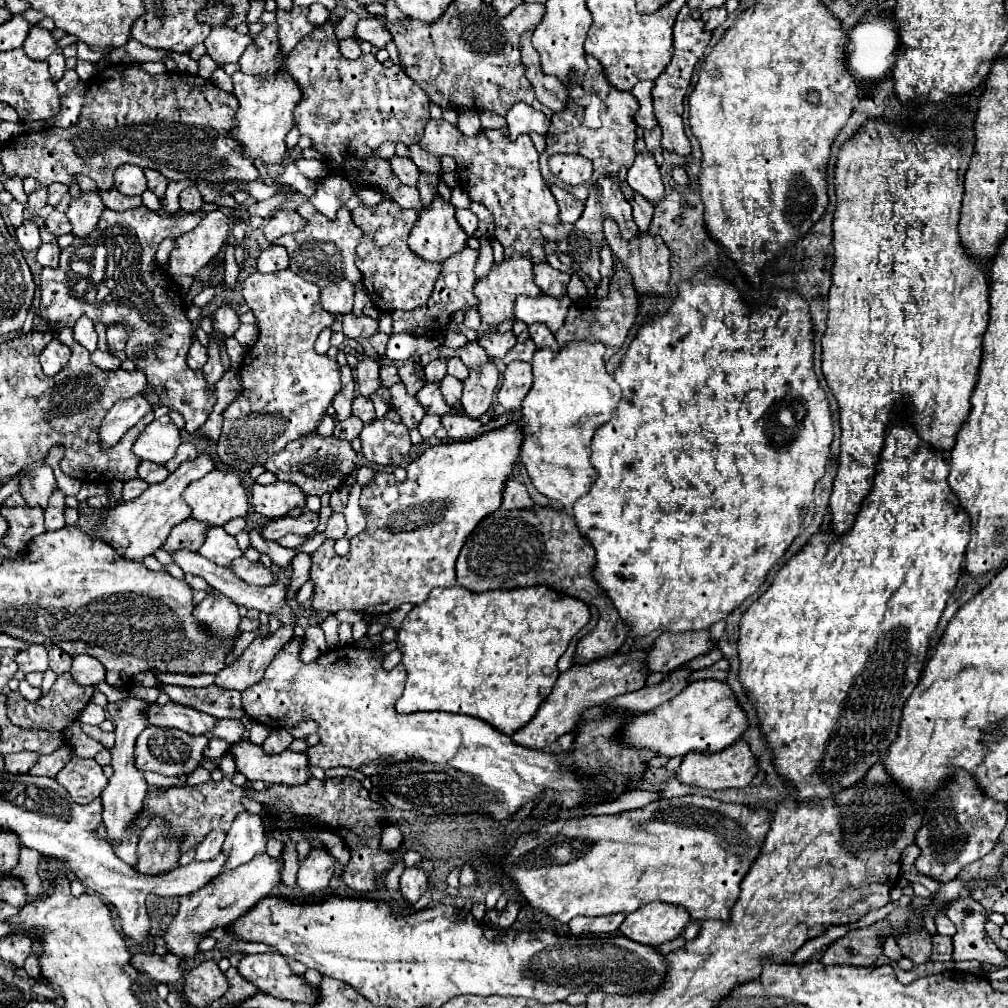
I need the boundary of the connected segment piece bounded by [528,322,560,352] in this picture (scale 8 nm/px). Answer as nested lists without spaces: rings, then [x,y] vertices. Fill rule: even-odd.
[[[536,322],[536,324],[528,326],[528,334],[530,334],[530,338],[534,340],[536,348],[544,348],[544,346],[546,346],[546,348],[552,348],[554,352],[560,350],[560,344],[556,342],[556,338],[554,338],[554,334],[548,330],[548,326]]]

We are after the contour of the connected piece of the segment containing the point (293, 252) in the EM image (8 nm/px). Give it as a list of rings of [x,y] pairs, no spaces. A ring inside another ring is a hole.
[[[302,202],[296,208],[304,220],[306,226],[304,230],[298,230],[296,234],[288,234],[288,236],[280,236],[274,244],[280,244],[288,250],[290,254],[290,270],[296,272],[298,276],[302,276],[304,280],[324,288],[330,284],[336,284],[340,280],[350,280],[352,284],[358,284],[362,280],[360,270],[354,264],[354,254],[356,254],[356,246],[360,244],[362,238],[362,230],[352,222],[352,214],[348,208],[340,208],[336,212],[336,218],[324,218],[324,214],[320,214],[310,202]]]

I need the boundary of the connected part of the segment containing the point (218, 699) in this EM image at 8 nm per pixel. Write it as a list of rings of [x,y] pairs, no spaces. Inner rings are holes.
[[[216,684],[206,688],[184,688],[184,686],[164,686],[164,692],[172,702],[202,710],[214,718],[242,718],[242,700],[240,692],[224,690]]]

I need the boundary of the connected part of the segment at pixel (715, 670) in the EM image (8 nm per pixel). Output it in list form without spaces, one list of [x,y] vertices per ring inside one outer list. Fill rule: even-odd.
[[[722,658],[720,662],[712,664],[710,668],[696,670],[688,682],[694,682],[694,680],[706,680],[706,678],[714,678],[714,680],[726,680],[726,678],[728,678],[728,670],[730,670],[730,662],[728,662],[726,658]]]

